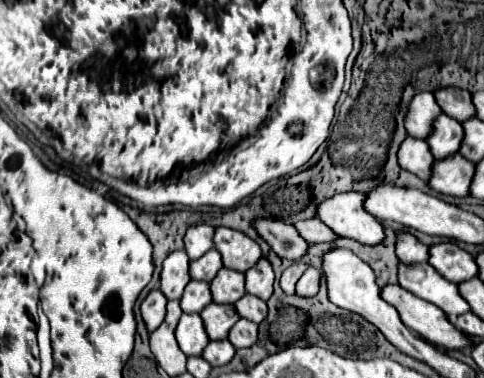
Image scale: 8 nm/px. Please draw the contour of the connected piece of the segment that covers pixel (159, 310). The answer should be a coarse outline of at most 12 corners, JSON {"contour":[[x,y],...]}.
{"contour":[[152,289],[140,303],[146,331],[152,333],[166,315],[166,297]]}

